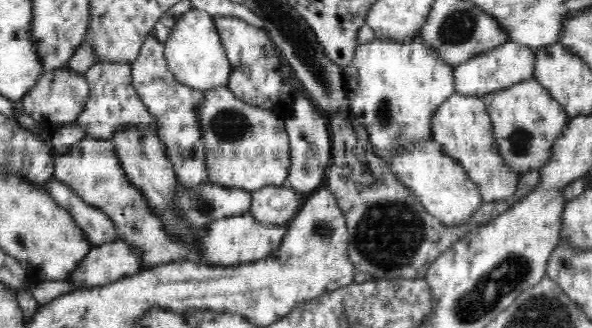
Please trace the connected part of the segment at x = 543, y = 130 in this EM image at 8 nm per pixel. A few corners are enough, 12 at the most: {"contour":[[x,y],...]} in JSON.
{"contour":[[533,77],[482,98],[499,153],[540,170],[570,119]]}

